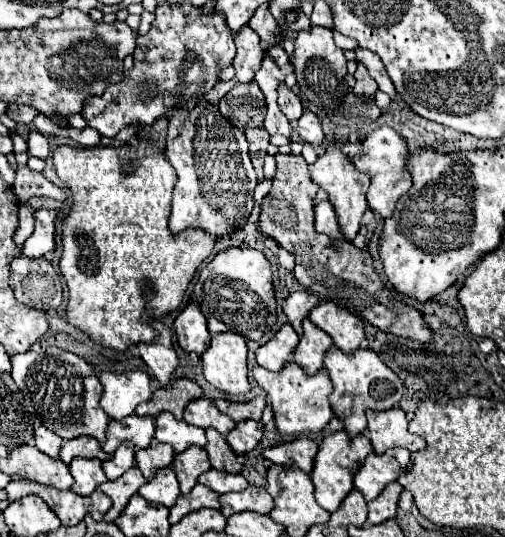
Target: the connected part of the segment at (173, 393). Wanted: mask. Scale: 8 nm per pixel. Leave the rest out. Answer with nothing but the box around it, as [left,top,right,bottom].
[135,379,203,419]

